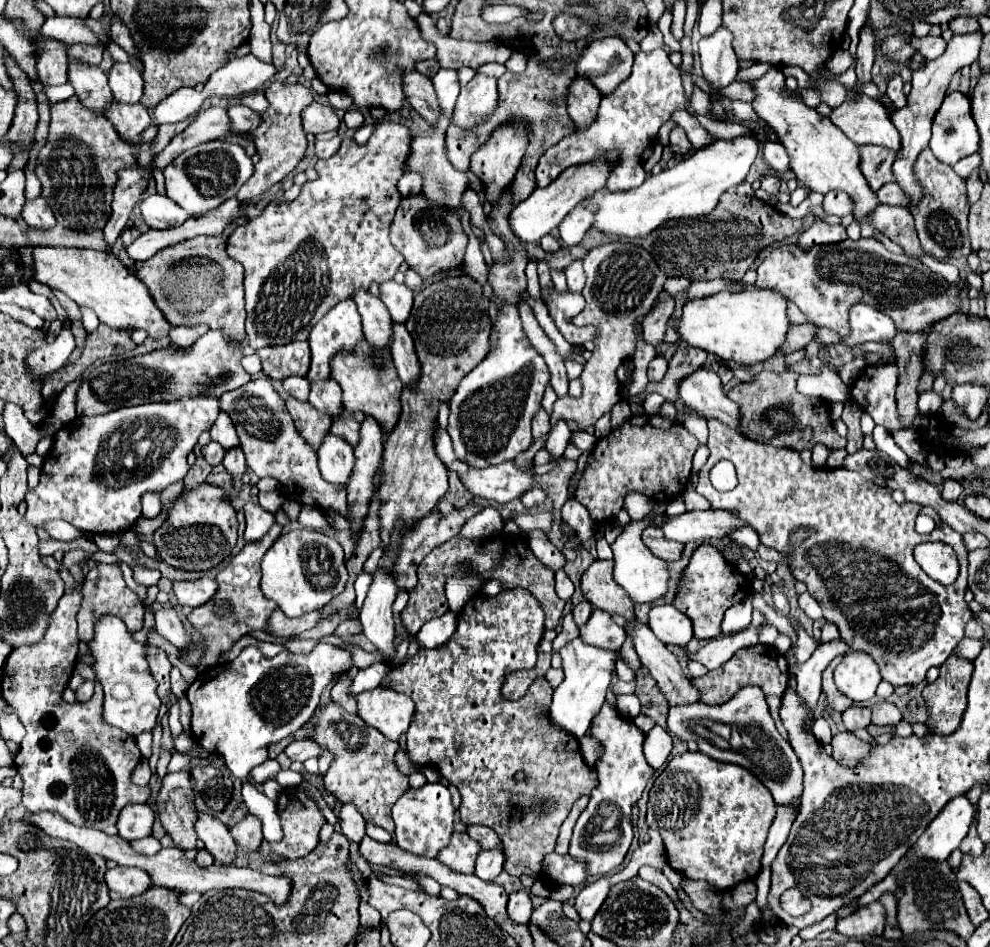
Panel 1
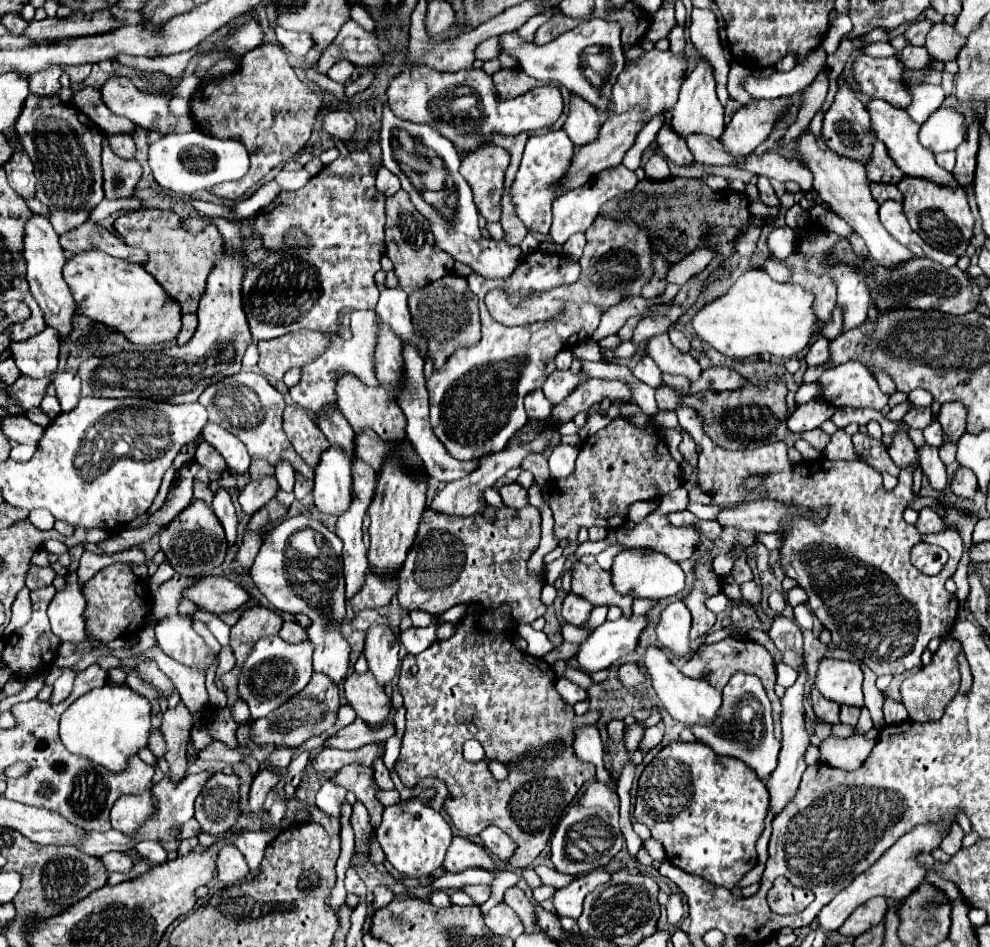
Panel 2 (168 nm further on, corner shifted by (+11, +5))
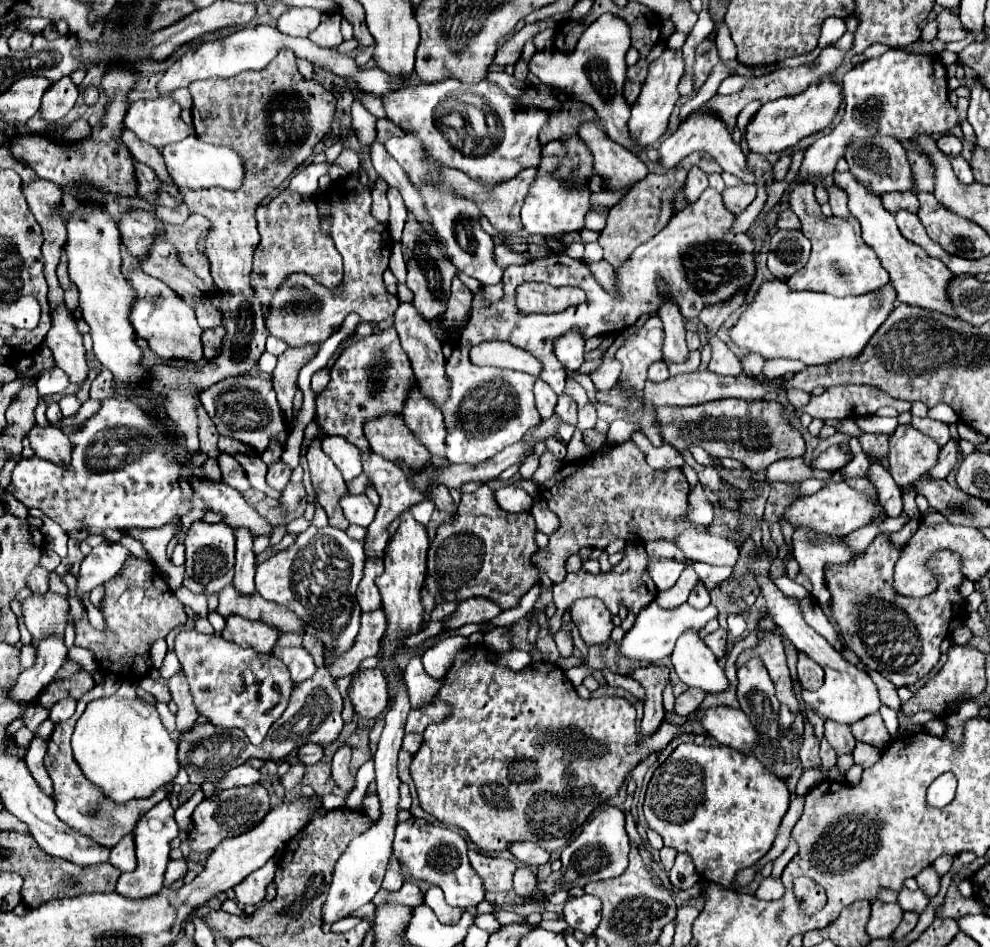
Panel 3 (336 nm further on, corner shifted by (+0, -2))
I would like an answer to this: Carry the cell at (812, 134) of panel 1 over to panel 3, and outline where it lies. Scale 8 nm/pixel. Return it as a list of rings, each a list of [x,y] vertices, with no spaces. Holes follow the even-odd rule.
[[[836,170],[832,176],[834,176],[834,186],[844,190],[848,196],[848,208],[862,226],[862,240],[874,248],[884,270],[890,274],[890,280],[898,294],[898,302],[906,302],[920,308],[930,308],[930,310],[952,316],[948,296],[946,296],[946,286],[948,286],[948,280],[952,278],[952,272],[940,260],[924,254],[920,246],[908,242],[898,230],[894,214],[884,208],[882,198],[874,194],[872,190],[868,190],[850,170],[846,172]]]

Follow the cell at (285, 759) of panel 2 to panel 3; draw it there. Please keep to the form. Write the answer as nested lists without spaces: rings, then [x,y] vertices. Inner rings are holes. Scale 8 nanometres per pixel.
[[[304,744],[304,748],[298,748],[298,760],[304,766],[316,764],[322,758],[322,748],[318,744]]]

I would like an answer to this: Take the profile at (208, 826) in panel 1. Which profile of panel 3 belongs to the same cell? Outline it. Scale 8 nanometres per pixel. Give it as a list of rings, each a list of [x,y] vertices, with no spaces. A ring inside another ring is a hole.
[[[270,858],[262,868],[258,868],[256,872],[252,872],[250,876],[246,876],[236,888],[236,900],[242,904],[258,904],[264,900],[266,896],[266,886],[274,880],[274,872],[276,872],[276,860]]]

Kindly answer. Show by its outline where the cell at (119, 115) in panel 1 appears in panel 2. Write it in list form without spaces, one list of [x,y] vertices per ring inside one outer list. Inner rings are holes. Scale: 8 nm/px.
[[[109,135],[109,145],[117,157],[123,157],[123,159],[135,157],[135,143],[131,135]]]

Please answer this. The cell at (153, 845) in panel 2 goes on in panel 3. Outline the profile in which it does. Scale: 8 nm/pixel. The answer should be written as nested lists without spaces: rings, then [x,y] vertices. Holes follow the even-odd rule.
[[[170,860],[168,862],[168,868],[166,868],[166,878],[164,878],[164,882],[166,884],[172,884],[174,880],[178,880],[180,876],[184,876],[186,874],[186,862],[184,860]]]

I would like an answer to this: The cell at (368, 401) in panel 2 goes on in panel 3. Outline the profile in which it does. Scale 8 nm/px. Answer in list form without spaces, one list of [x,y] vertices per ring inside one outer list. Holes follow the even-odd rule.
[[[384,412],[364,424],[364,436],[370,448],[386,460],[404,460],[408,466],[420,470],[430,460],[430,452],[420,444],[414,432],[404,424],[402,416]]]

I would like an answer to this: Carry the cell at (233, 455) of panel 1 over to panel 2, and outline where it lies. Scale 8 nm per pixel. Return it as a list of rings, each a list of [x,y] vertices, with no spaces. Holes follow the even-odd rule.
[[[221,487],[219,493],[215,495],[211,507],[213,507],[215,515],[219,517],[223,529],[225,529],[229,547],[233,547],[233,543],[235,543],[235,539],[237,539],[237,515],[235,515],[235,507],[233,507],[231,495]]]

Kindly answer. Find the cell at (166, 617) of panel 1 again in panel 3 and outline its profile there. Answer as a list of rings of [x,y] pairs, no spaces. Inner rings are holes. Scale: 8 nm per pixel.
[[[182,630],[174,648],[182,670],[192,688],[198,712],[208,716],[214,726],[240,728],[252,744],[260,744],[274,720],[284,712],[290,700],[290,676],[284,664],[268,654],[240,648],[218,634],[200,634]]]

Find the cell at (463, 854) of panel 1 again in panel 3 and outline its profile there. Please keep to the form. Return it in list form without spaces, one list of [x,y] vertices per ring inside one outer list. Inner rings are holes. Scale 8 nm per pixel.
[[[470,850],[468,858],[476,874],[482,878],[482,886],[486,892],[512,890],[512,876],[516,872],[516,864],[512,860],[486,856],[476,850]]]

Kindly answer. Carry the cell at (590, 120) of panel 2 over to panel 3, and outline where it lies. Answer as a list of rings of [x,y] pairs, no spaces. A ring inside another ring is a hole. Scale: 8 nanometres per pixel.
[[[582,122],[578,136],[590,150],[594,158],[594,170],[606,178],[608,188],[628,186],[648,174],[646,164],[630,150],[612,142],[606,132],[596,126],[596,122]]]

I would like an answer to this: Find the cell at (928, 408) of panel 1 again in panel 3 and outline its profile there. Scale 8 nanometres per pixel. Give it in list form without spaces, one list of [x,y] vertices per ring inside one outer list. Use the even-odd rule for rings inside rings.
[[[877,415],[860,416],[860,418],[855,419],[855,422],[864,433],[889,435],[890,433],[893,433],[898,426],[898,420],[896,417],[889,418]]]

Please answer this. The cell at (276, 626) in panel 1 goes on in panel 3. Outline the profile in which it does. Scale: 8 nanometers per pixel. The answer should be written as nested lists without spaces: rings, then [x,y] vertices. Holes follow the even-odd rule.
[[[230,616],[226,618],[226,628],[222,636],[242,648],[252,648],[256,652],[270,652],[274,644],[280,638],[280,630],[272,628],[264,622],[252,622],[240,616]]]

